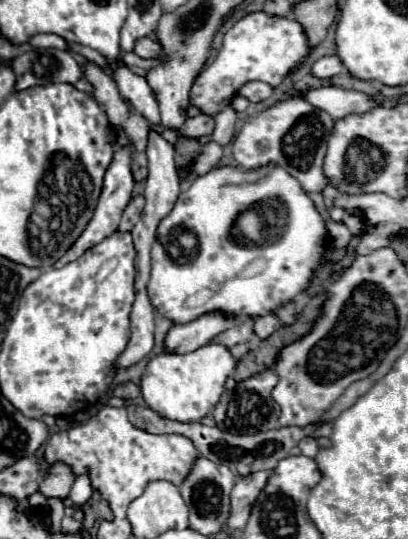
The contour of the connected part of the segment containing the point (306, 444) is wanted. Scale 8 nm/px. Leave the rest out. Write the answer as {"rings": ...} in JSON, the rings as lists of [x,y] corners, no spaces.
{"rings":[[[305,437],[305,439],[301,439],[299,449],[301,449],[301,453],[303,453],[303,455],[307,455],[307,457],[315,457],[315,455],[317,455],[317,451],[319,451],[317,439],[313,439],[313,437]]]}

